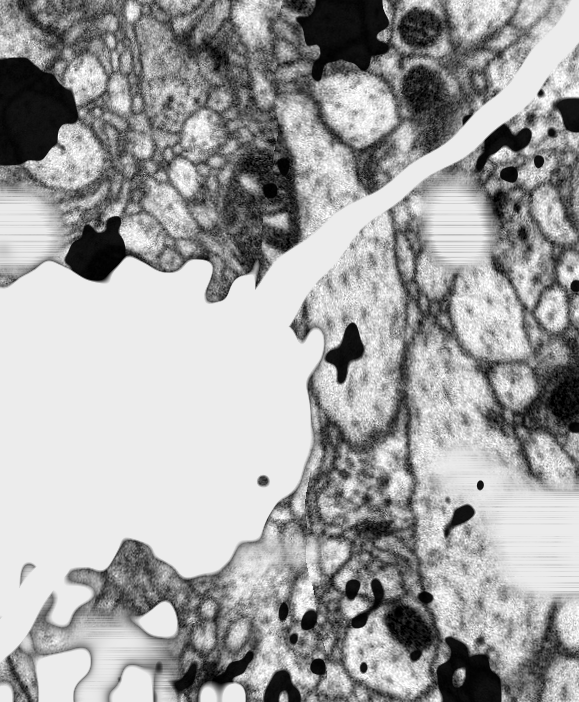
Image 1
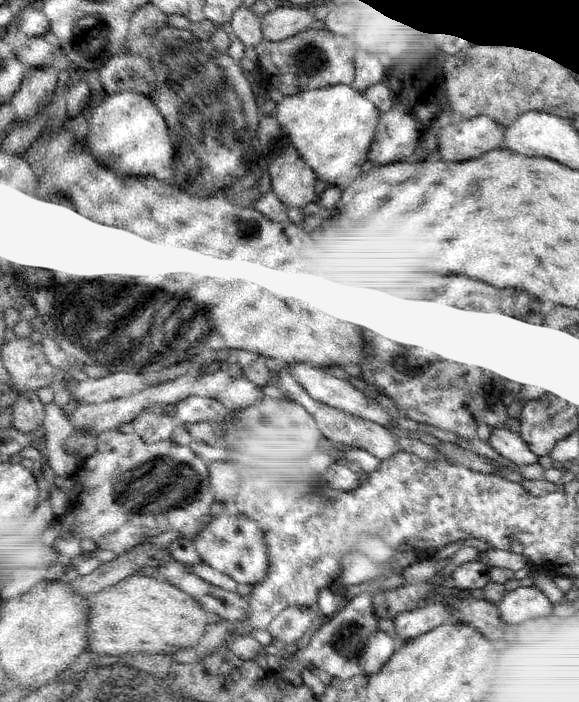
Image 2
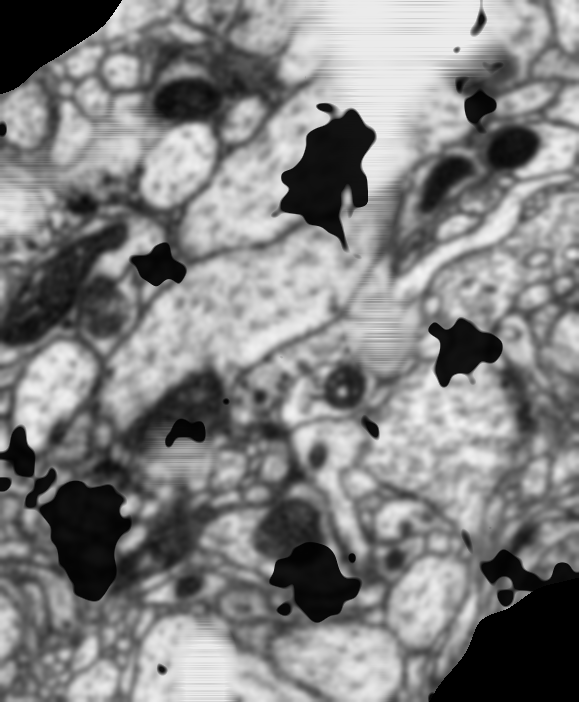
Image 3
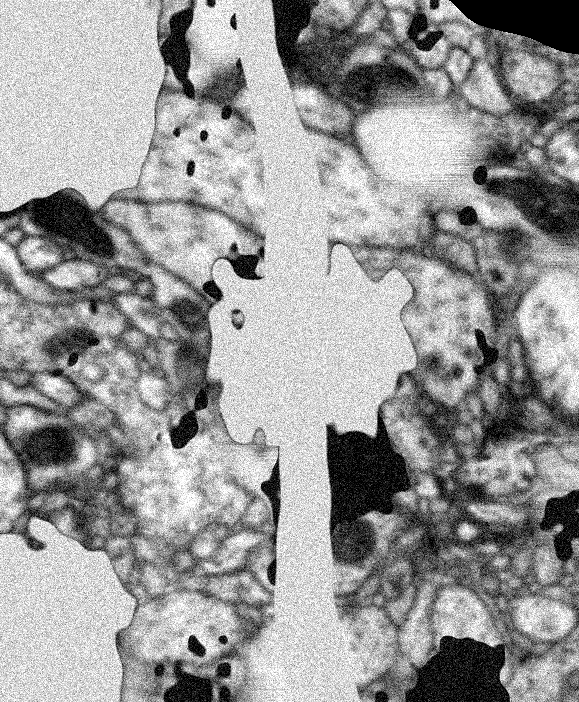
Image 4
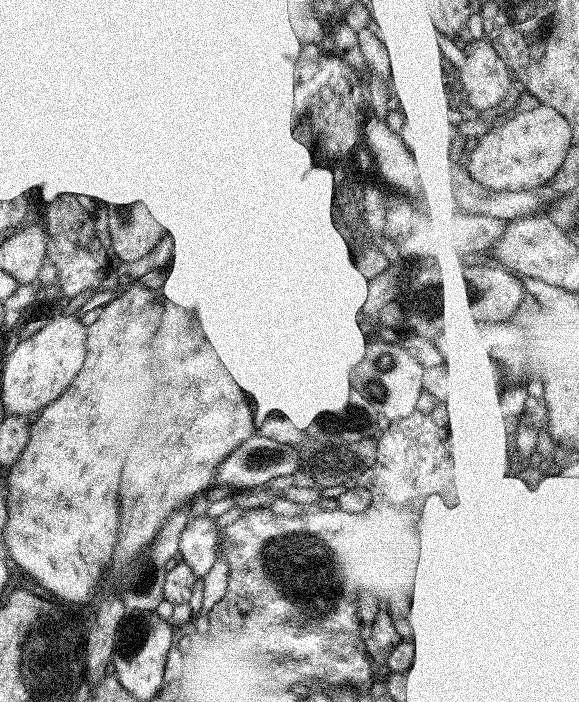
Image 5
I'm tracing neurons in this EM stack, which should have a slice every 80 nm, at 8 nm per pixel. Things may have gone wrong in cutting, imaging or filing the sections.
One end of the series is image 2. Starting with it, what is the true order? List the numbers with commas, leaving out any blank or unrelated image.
2, 1, 3, 4, 5

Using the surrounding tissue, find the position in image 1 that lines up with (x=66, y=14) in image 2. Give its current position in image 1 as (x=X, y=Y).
(x=428, y=1)

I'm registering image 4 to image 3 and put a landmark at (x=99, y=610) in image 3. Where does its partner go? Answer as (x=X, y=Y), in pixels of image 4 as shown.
(x=520, y=556)

